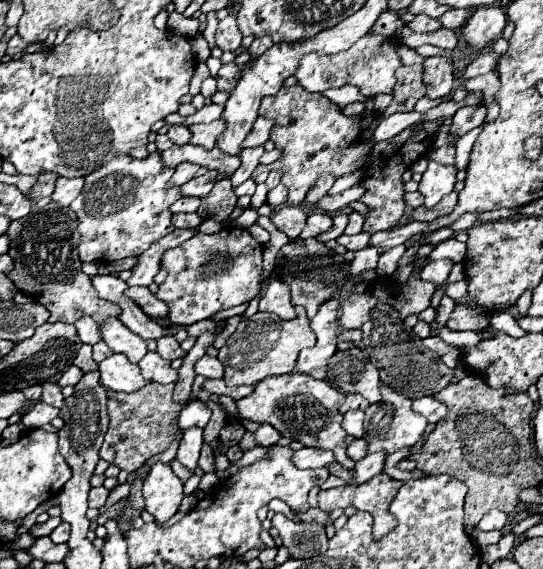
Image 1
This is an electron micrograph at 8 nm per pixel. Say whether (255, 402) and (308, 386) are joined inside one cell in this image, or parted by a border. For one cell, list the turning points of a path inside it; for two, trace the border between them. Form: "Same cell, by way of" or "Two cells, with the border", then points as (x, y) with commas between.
Same cell, by way of (282, 389)

